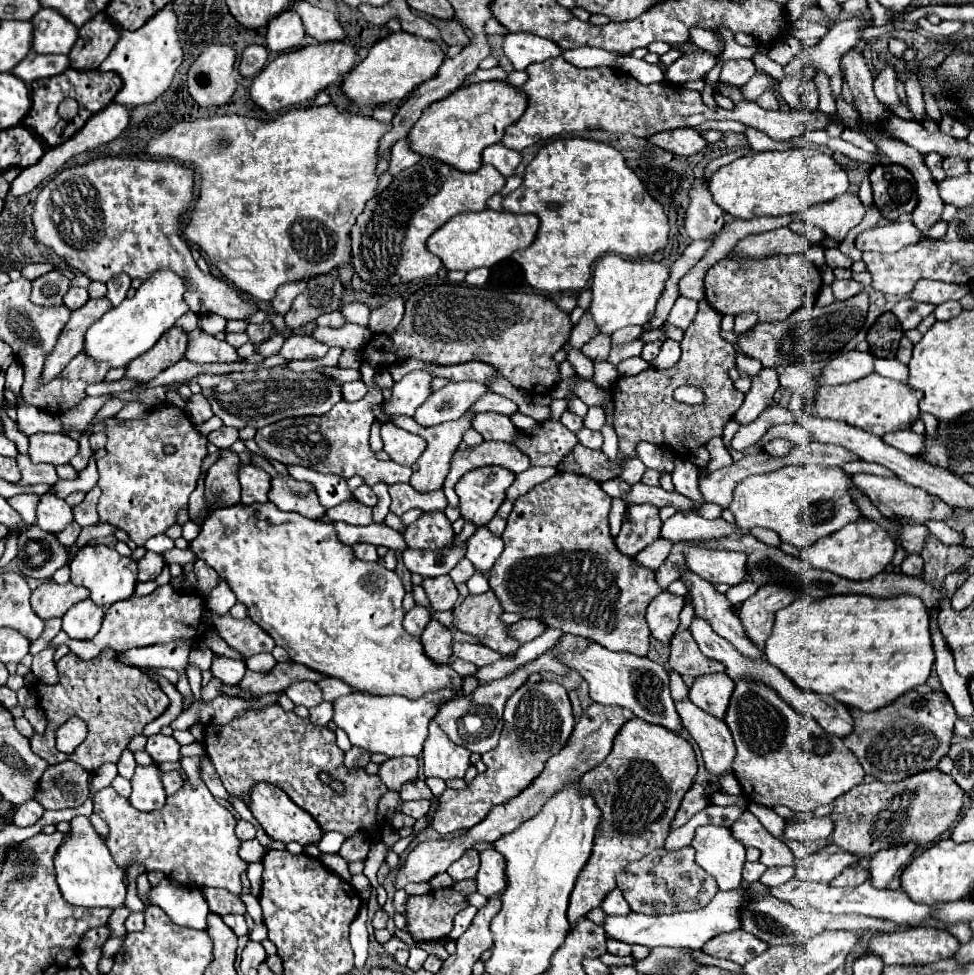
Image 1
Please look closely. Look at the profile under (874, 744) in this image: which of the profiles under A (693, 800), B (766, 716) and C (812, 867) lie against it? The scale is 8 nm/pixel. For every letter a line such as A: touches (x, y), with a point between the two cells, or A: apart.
A: apart
B: touches (854, 754)
C: apart

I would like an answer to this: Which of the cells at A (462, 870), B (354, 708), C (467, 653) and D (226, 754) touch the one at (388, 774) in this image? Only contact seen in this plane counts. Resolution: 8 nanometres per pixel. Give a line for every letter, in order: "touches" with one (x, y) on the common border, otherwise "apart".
A: apart
B: touches (403, 756)
C: apart
D: touches (381, 782)

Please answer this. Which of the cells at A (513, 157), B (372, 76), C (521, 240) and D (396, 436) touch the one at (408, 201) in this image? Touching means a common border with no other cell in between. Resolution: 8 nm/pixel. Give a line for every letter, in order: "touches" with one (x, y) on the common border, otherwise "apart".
A: touches (495, 168)
B: apart
C: touches (441, 226)
D: apart

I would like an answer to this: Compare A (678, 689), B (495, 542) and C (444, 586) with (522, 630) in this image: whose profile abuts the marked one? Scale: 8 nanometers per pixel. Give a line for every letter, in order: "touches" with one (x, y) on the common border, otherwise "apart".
A: apart
B: apart
C: apart

